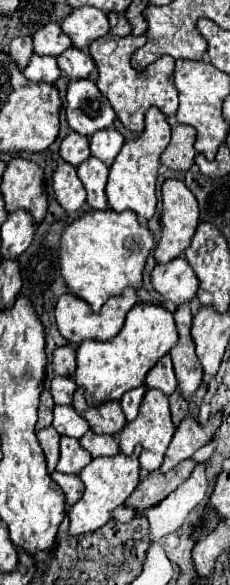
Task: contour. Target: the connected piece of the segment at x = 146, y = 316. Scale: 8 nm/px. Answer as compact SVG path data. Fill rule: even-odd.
M138 302L126 314L126 322L124 322L124 326L116 338L112 338L108 342L84 340L78 344L74 380L78 386L84 388L84 398L90 406L100 406L104 402L120 400L124 392L142 386L144 378L146 378L148 388L162 390L168 396L176 390L176 376L174 376L172 360L168 356L170 348L176 342L178 342L178 332L176 332L172 312L168 312L156 304Z

